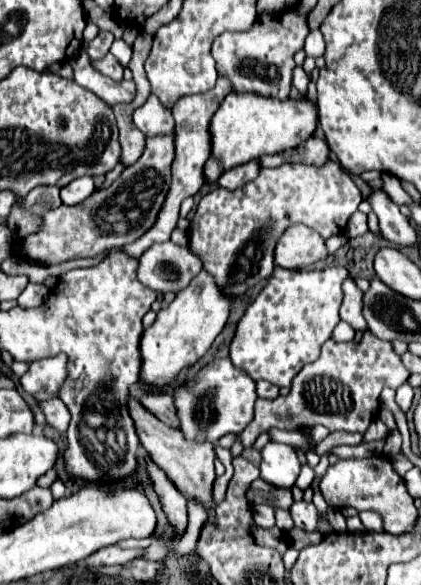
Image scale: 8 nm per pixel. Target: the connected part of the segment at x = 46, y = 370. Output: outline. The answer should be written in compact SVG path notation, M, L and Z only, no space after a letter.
M57 354L41 362L33 362L29 370L21 376L21 386L29 392L49 392L57 394L67 378L67 354Z

